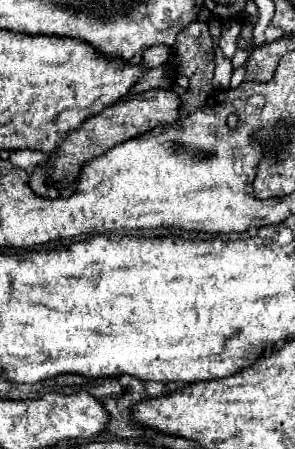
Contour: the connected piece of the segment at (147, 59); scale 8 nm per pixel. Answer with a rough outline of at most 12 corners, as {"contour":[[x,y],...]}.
{"contour":[[162,44],[148,48],[142,64],[148,70],[168,60],[170,52]]}

